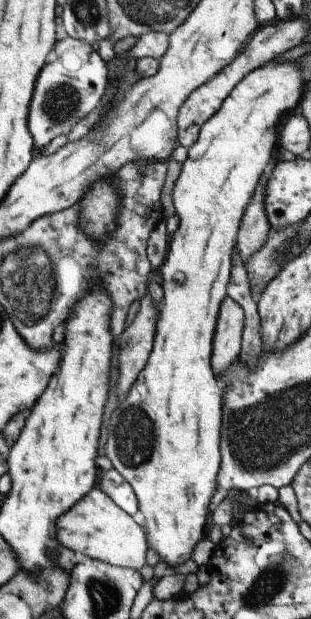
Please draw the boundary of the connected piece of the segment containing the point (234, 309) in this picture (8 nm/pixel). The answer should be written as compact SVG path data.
M224 297L220 303L220 313L216 319L216 331L212 339L212 357L210 367L218 377L240 353L240 333L243 328L244 314L240 303L234 303L230 297Z

